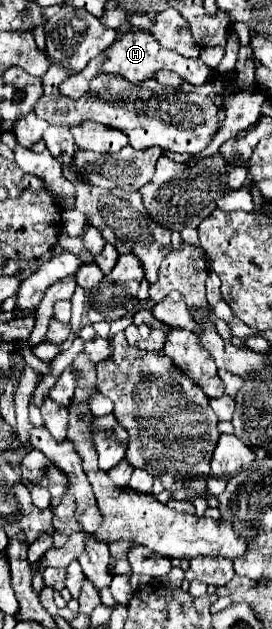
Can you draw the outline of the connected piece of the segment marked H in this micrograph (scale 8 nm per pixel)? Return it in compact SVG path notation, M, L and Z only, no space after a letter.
M128 31L124 33L120 39L116 39L104 53L100 53L98 57L94 57L86 69L82 73L70 75L62 85L60 85L60 93L70 97L72 101L80 99L82 95L90 93L90 83L94 77L98 75L124 75L128 81L132 83L142 83L146 79L154 79L156 71L160 69L168 69L178 73L182 79L186 79L190 85L202 85L212 77L212 69L208 65L204 65L200 59L186 59L182 55L178 55L176 51L164 49L150 33L146 31Z

